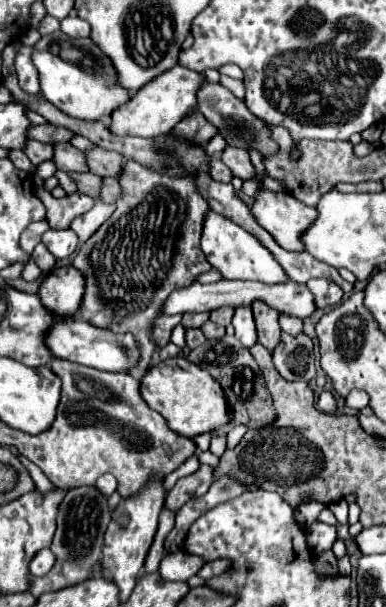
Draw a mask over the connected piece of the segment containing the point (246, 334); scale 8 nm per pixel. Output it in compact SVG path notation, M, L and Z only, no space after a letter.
M235 308L233 328L235 328L237 340L239 340L245 348L251 348L251 346L257 344L257 330L255 330L255 322L253 322L251 308Z

